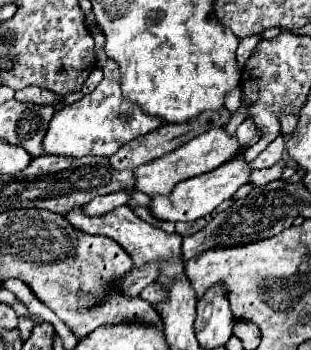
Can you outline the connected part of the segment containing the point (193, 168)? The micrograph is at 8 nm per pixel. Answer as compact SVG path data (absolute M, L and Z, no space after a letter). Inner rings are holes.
M209 129L207 133L191 139L189 143L177 147L175 151L151 161L151 163L145 163L145 165L139 165L137 169L133 169L133 181L135 181L135 189L141 191L141 193L147 193L149 197L155 197L155 195L169 195L173 191L173 187L185 179L191 179L191 177L197 177L205 171L213 171L217 165L223 165L233 153L237 153L237 149L243 151L243 147L239 145L239 141L235 139L235 135L227 135L225 129Z

